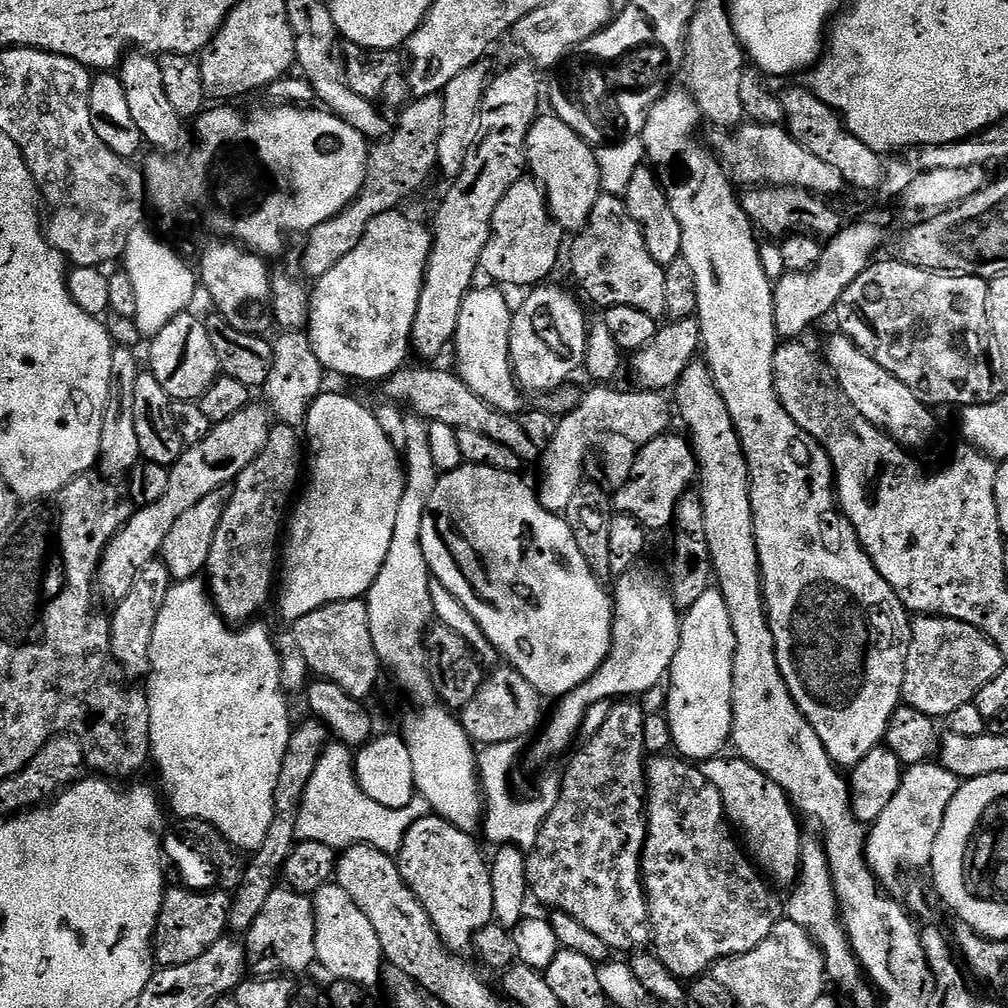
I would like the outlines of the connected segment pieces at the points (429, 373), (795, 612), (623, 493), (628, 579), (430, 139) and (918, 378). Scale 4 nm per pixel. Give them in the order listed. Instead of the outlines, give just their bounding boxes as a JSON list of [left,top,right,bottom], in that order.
[[382,366,538,462],[642,91,912,770],[614,434,697,530],[532,566,681,764],[301,94,444,280],[834,258,998,410]]

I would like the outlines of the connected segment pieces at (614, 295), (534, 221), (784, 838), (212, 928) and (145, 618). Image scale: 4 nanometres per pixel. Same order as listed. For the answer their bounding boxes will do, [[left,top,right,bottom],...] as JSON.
[[572,194,666,318],[480,178,562,290],[701,756,802,886],[154,886,228,968],[110,559,173,682]]

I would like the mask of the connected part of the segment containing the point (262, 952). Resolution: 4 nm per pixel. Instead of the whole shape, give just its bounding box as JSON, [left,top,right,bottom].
[243,886,317,978]

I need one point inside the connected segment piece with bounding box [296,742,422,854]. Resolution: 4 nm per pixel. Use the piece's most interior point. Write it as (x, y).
(334, 809)

